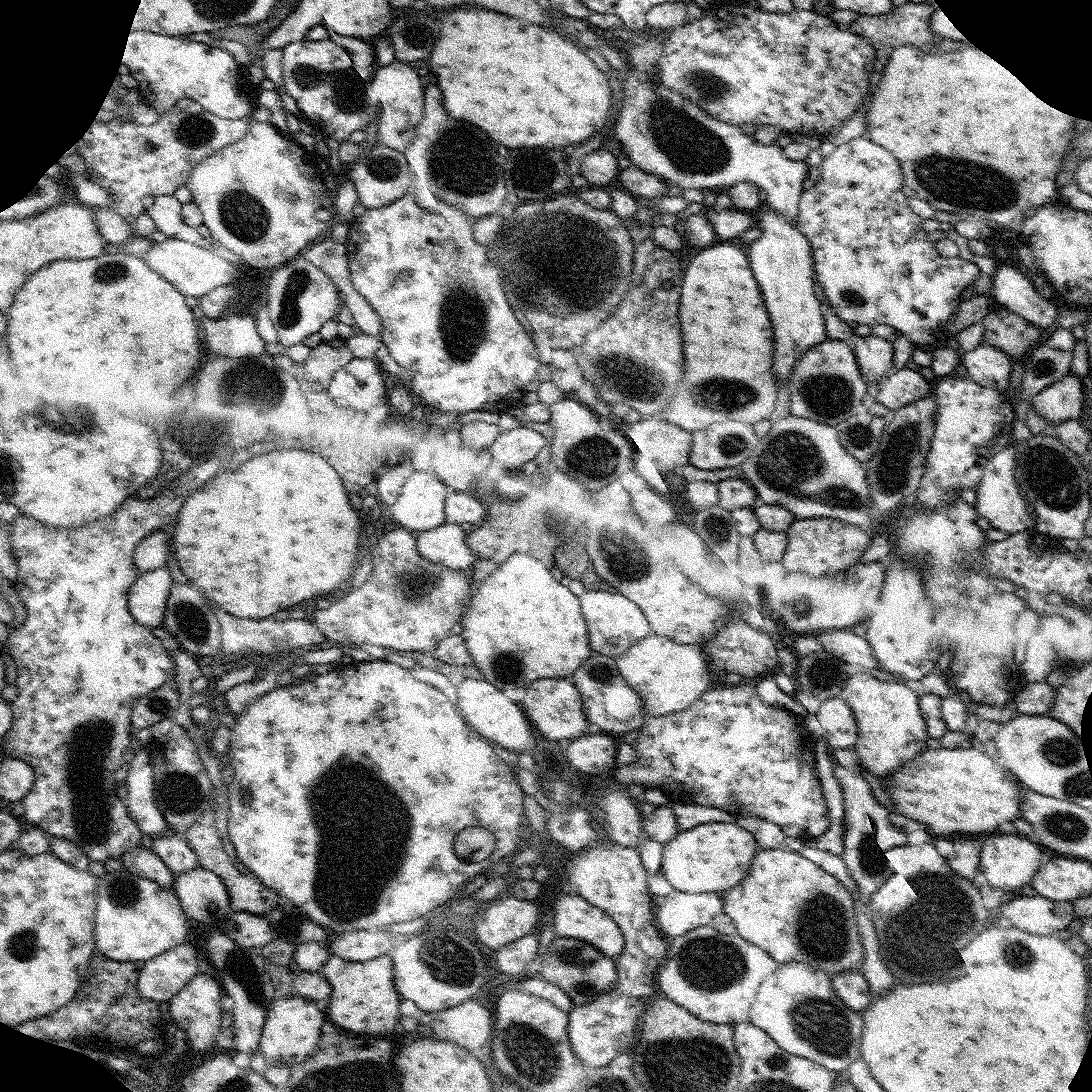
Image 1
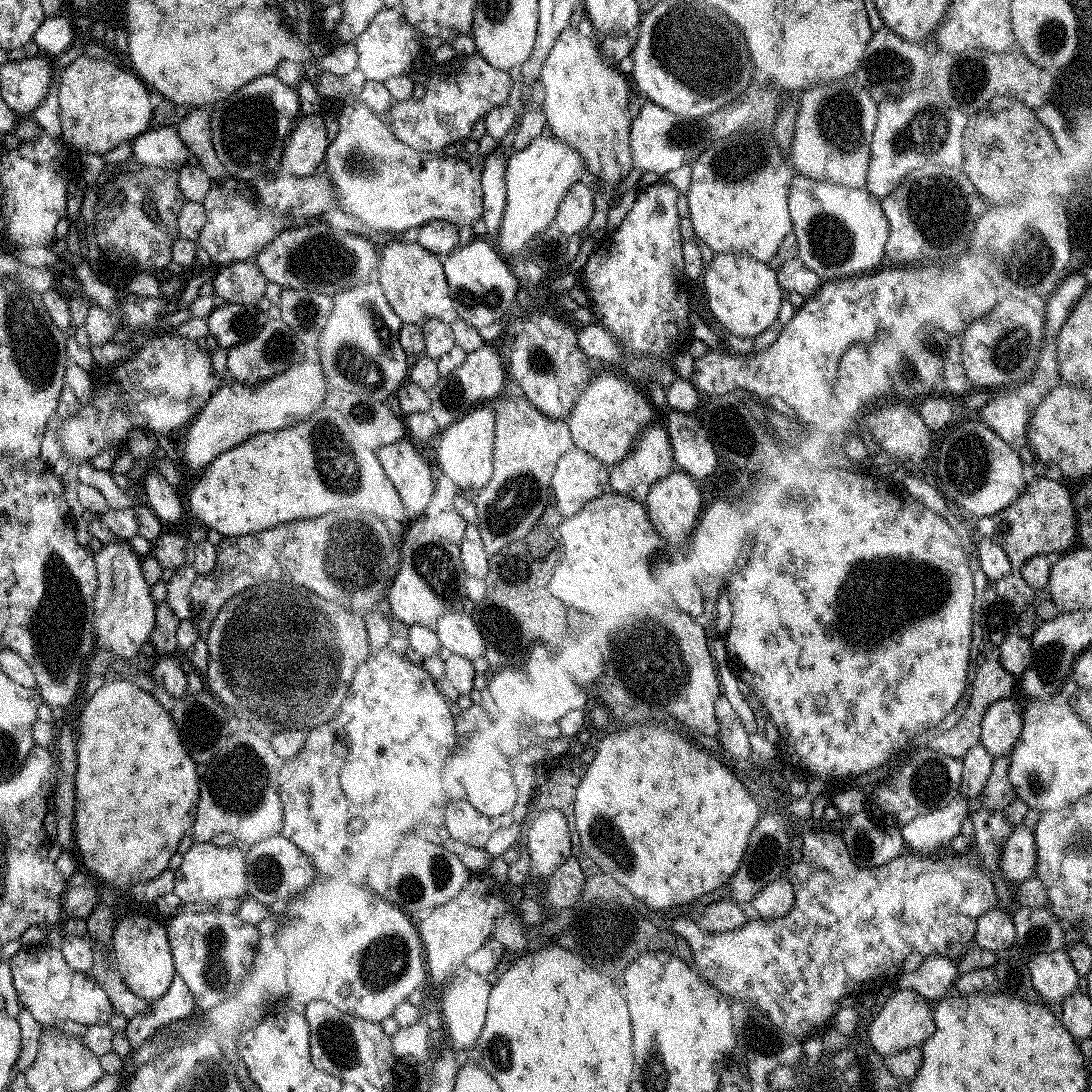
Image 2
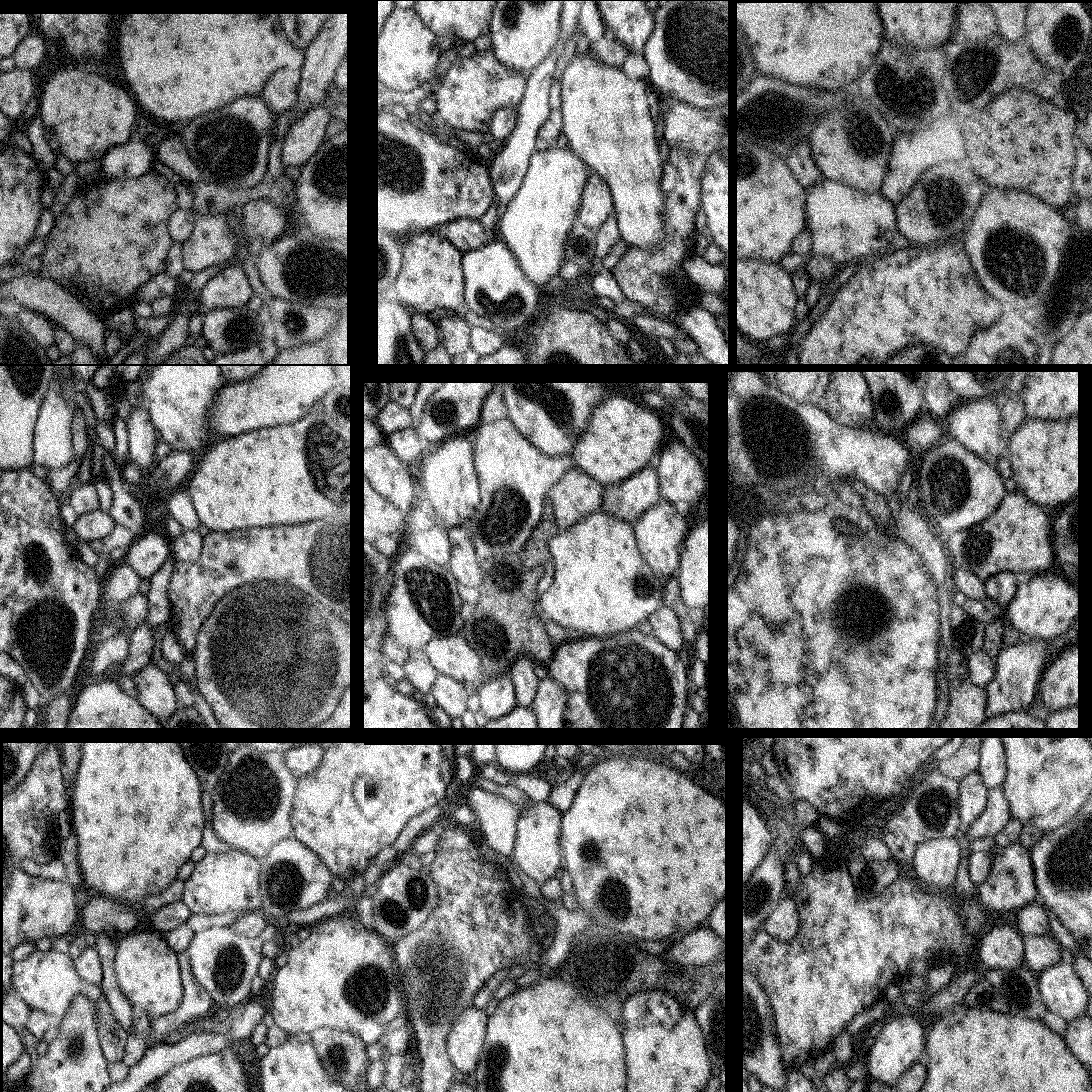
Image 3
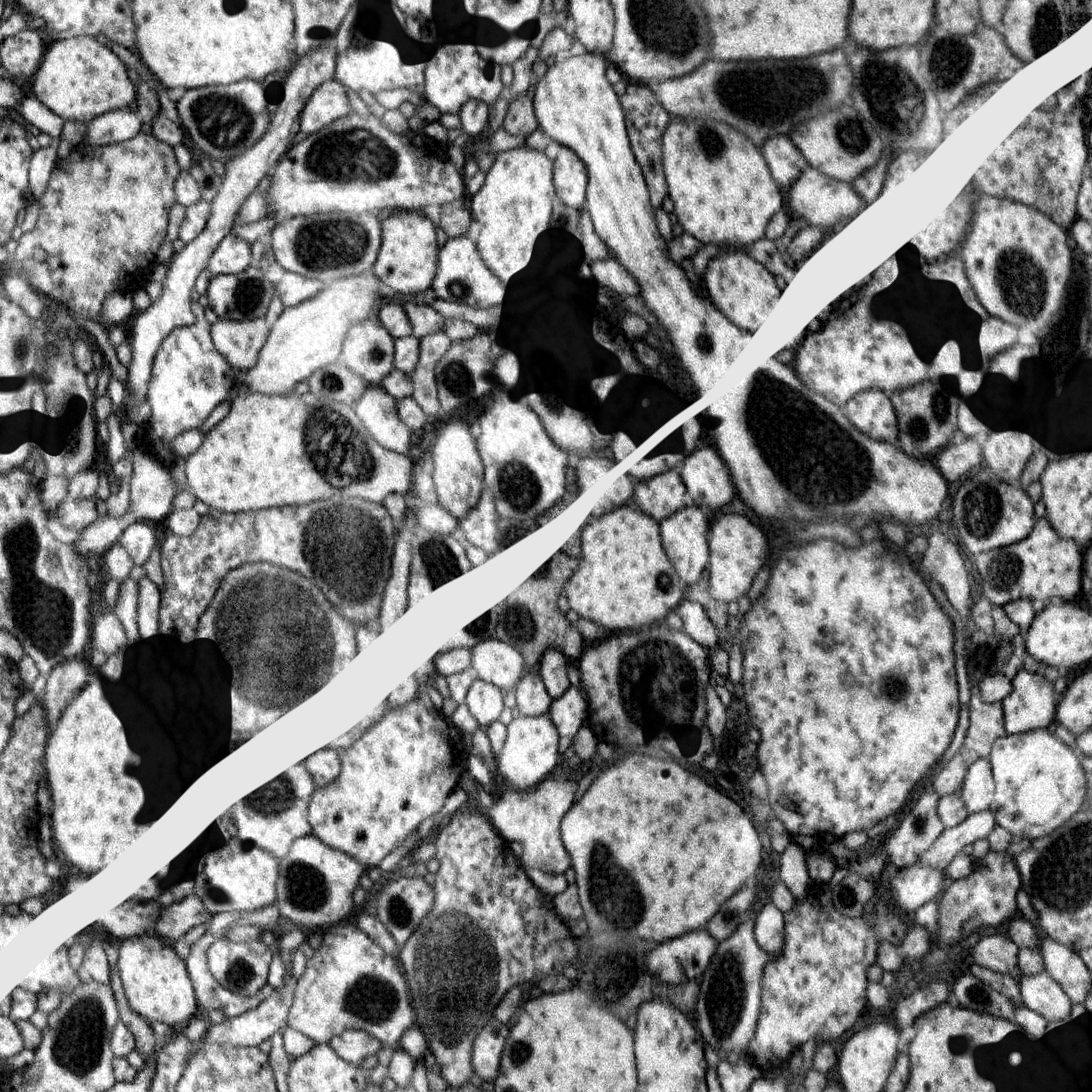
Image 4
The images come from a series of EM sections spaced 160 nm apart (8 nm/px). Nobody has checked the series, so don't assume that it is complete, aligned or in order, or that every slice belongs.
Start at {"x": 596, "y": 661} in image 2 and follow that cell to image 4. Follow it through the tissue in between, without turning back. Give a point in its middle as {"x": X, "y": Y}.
{"x": 568, "y": 713}

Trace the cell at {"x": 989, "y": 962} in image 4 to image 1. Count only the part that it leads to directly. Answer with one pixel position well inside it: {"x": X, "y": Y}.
{"x": 14, "y": 777}

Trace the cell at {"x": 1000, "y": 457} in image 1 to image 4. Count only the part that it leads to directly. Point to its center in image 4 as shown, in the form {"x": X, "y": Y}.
{"x": 330, "y": 103}

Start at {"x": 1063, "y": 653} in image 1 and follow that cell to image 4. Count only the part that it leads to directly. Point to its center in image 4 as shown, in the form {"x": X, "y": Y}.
{"x": 375, "y": 52}

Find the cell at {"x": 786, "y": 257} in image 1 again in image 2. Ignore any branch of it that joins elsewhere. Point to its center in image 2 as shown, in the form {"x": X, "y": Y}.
{"x": 237, "y": 412}

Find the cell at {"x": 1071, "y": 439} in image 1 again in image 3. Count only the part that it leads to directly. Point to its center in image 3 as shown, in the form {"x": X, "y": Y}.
{"x": 172, "y": 152}

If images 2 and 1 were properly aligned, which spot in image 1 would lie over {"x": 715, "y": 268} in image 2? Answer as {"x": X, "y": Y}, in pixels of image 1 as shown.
{"x": 735, "y": 843}

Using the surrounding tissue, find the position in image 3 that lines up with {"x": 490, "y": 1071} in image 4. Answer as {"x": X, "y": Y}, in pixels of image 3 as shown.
{"x": 472, "y": 1068}

